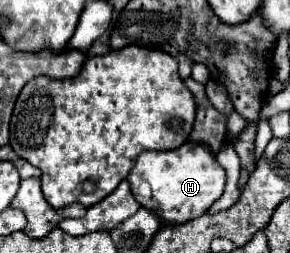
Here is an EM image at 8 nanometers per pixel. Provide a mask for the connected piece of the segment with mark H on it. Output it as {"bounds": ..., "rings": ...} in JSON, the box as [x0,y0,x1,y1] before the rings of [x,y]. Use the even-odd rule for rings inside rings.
{"bounds":[127,142,225,224],"rings":[[[185,142],[177,150],[143,152],[127,176],[133,198],[147,210],[153,210],[163,224],[183,224],[205,214],[225,190],[225,170],[211,150]]]}

